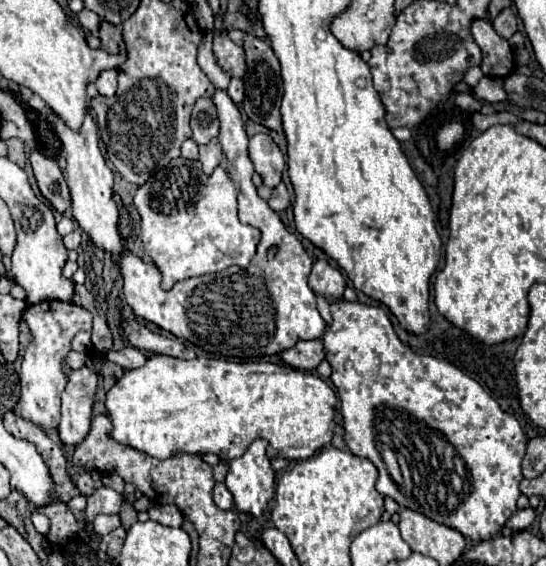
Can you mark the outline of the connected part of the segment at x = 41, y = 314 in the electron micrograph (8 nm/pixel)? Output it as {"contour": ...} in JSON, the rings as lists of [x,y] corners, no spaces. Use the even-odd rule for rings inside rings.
{"contour":[[[41,301],[35,305],[29,305],[23,311],[23,319],[27,321],[33,339],[25,349],[23,363],[21,363],[21,399],[19,399],[19,411],[21,417],[27,421],[41,425],[45,429],[55,429],[59,425],[59,407],[61,407],[61,391],[67,385],[67,375],[63,373],[63,359],[71,351],[73,337],[83,331],[91,329],[89,313],[83,311],[83,307],[77,307],[75,303],[65,301]]]}

